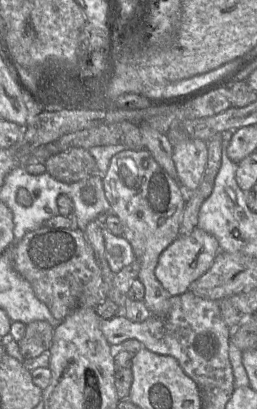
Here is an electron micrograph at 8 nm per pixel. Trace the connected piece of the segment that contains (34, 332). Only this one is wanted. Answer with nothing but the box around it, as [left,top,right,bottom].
[18,321,54,359]

